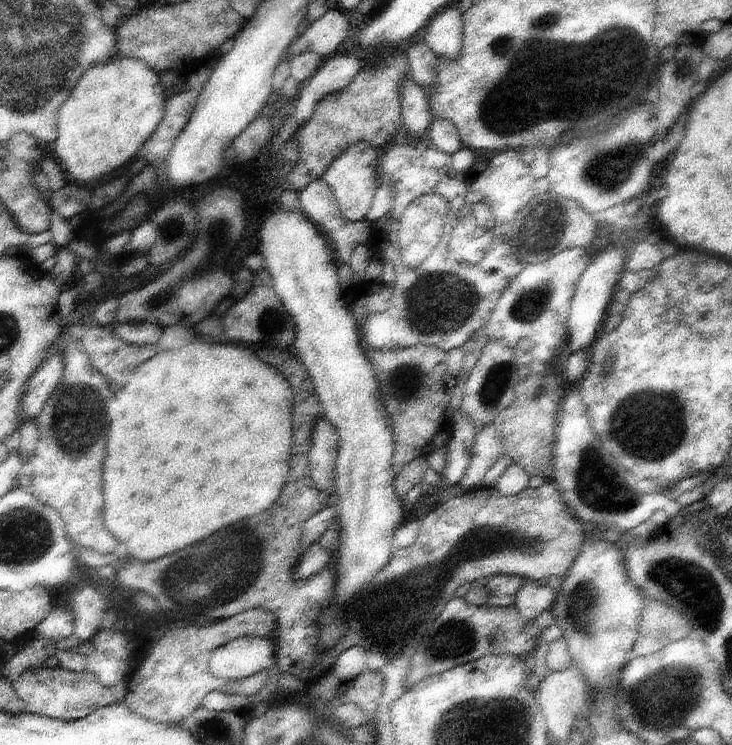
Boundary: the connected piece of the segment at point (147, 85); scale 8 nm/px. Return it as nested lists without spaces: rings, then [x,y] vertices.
[[[113,56],[107,64],[97,64],[89,68],[79,82],[73,86],[69,98],[59,110],[59,136],[51,144],[51,156],[63,166],[67,180],[75,184],[95,184],[101,178],[117,172],[119,168],[131,164],[137,158],[137,152],[153,136],[159,122],[165,114],[165,88],[157,76],[143,60],[137,58],[117,58]]]

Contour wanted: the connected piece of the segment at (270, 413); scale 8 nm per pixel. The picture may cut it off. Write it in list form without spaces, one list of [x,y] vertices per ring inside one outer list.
[[[197,338],[197,342],[187,344],[179,350],[157,352],[153,358],[131,372],[131,380],[115,392],[115,398],[117,400],[111,416],[119,420],[109,424],[107,432],[107,458],[103,462],[103,522],[107,526],[107,532],[117,536],[121,546],[125,546],[129,558],[135,558],[139,562],[161,560],[171,552],[203,540],[219,528],[239,522],[241,518],[255,516],[267,510],[289,482],[289,460],[293,450],[293,388],[289,388],[287,380],[273,366],[257,360],[257,356],[249,348],[243,348],[243,344],[217,344],[217,338]]]

